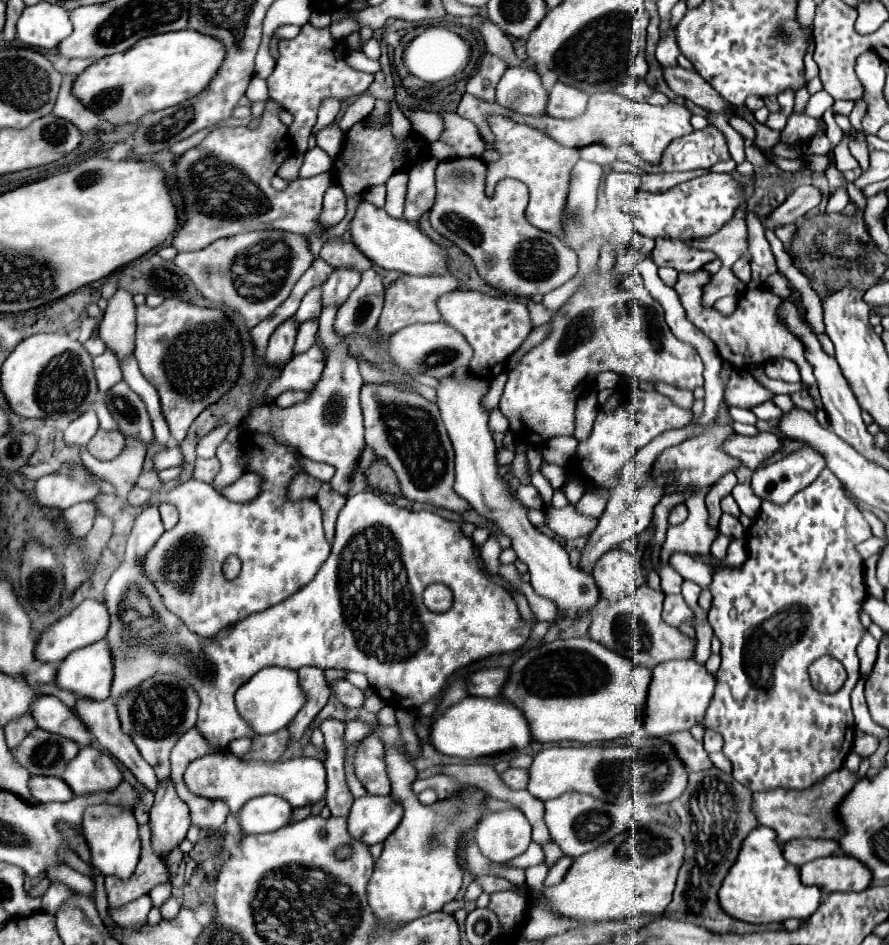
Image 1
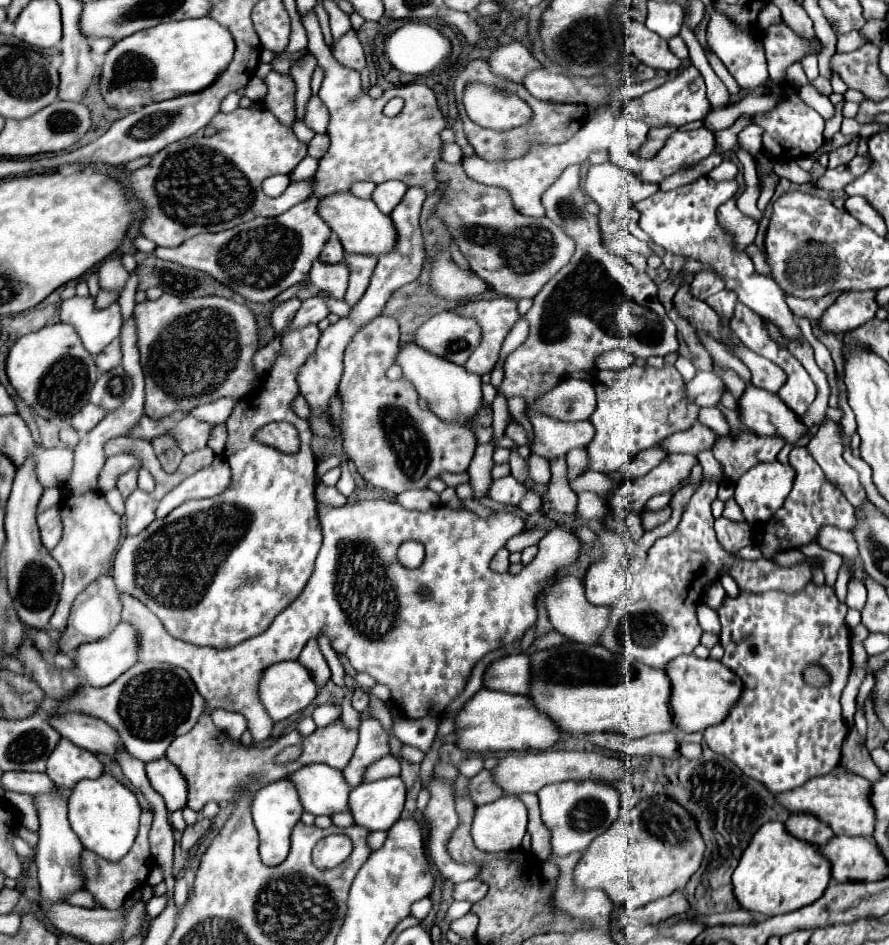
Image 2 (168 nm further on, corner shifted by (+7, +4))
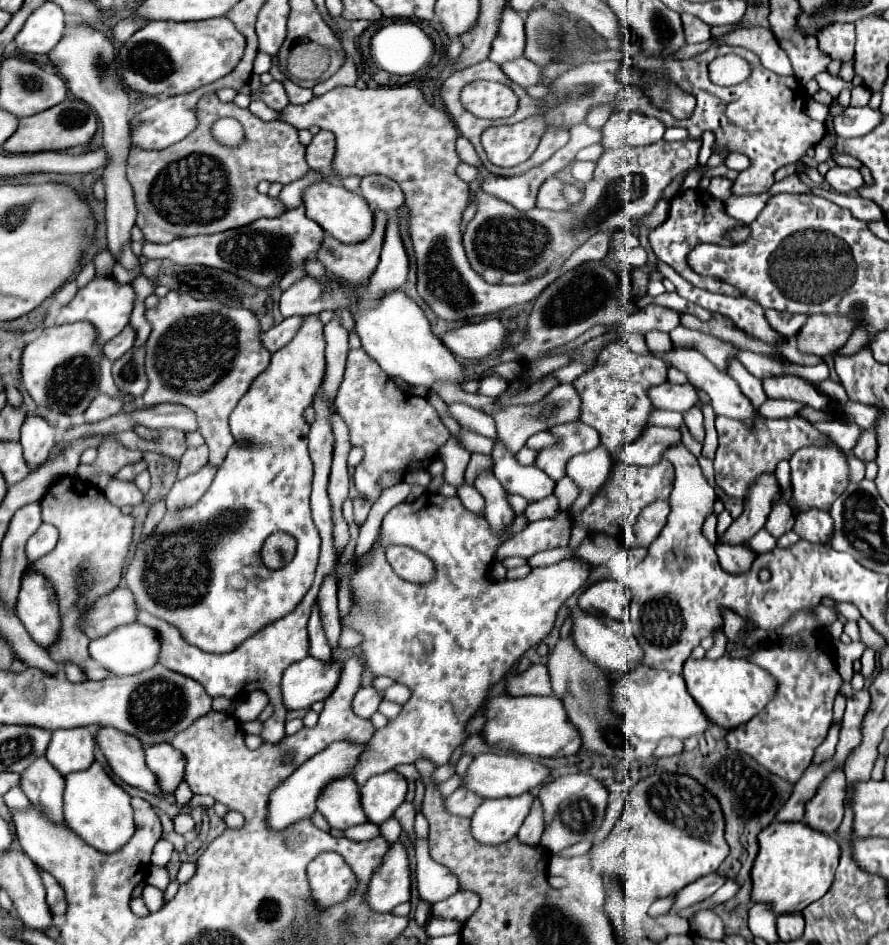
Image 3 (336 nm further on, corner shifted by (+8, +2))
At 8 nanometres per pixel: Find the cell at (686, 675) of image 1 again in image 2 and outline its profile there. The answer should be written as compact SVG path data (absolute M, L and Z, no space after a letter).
M695 655L673 659L667 665L667 677L673 685L673 701L669 701L673 705L673 717L677 717L677 727L685 733L705 731L707 727L725 721L743 689L741 679L725 665L721 665L721 661L699 659Z

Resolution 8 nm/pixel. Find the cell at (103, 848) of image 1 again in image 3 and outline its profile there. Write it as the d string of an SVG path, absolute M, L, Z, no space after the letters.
M92 763L90 769L72 773L66 777L64 789L64 819L66 825L90 847L100 853L116 853L120 851L134 835L134 811L130 805L132 797L116 785L100 763Z

